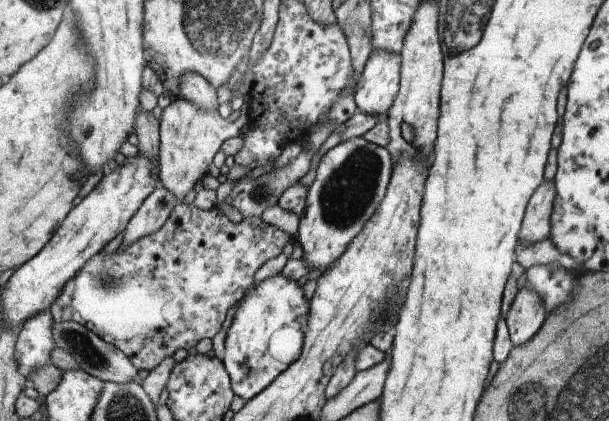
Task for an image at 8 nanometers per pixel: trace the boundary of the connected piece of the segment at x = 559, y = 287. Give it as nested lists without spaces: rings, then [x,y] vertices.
[[[557,265],[531,266],[525,270],[527,282],[540,295],[549,313],[555,306],[568,302],[573,275],[563,272]]]

